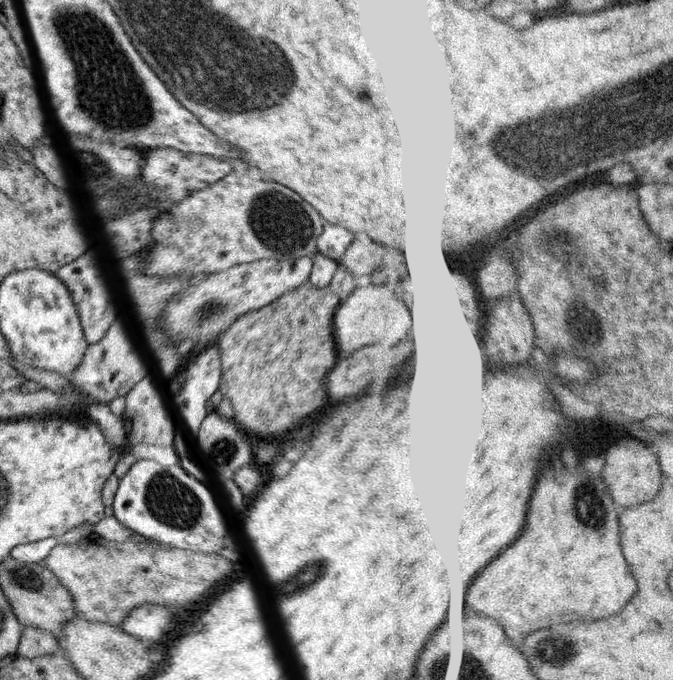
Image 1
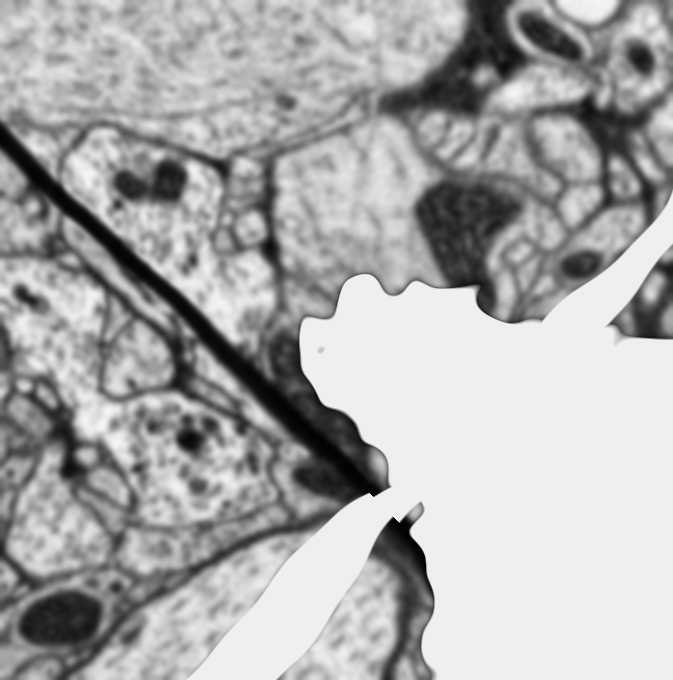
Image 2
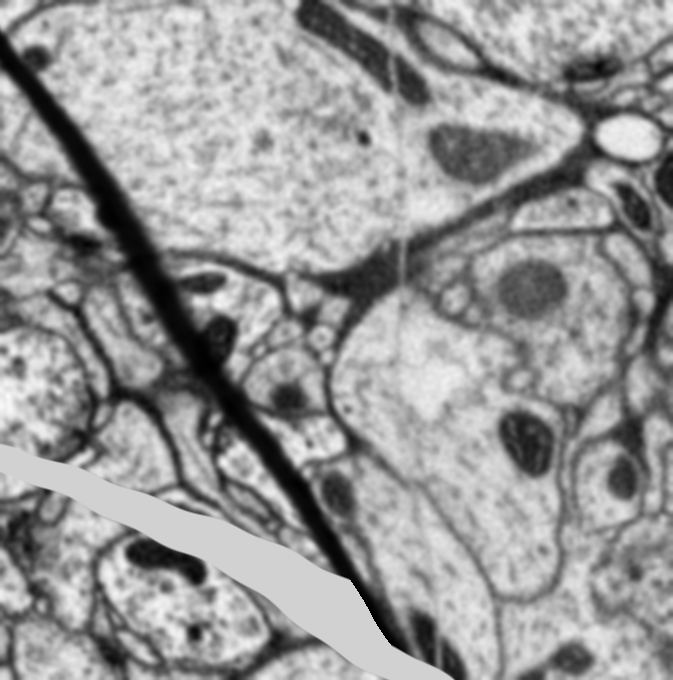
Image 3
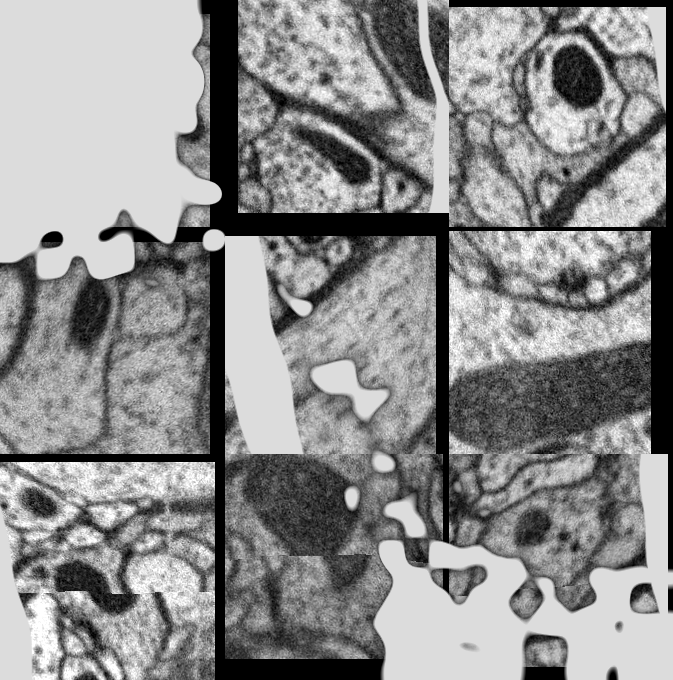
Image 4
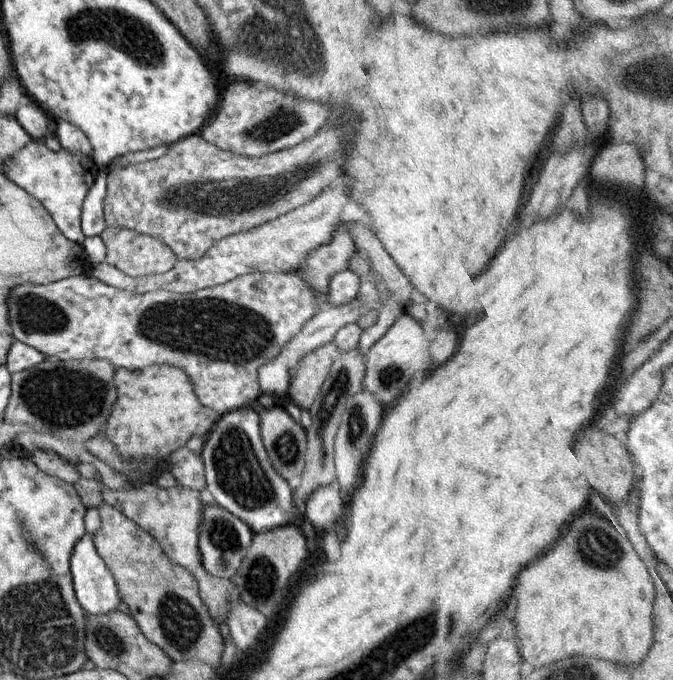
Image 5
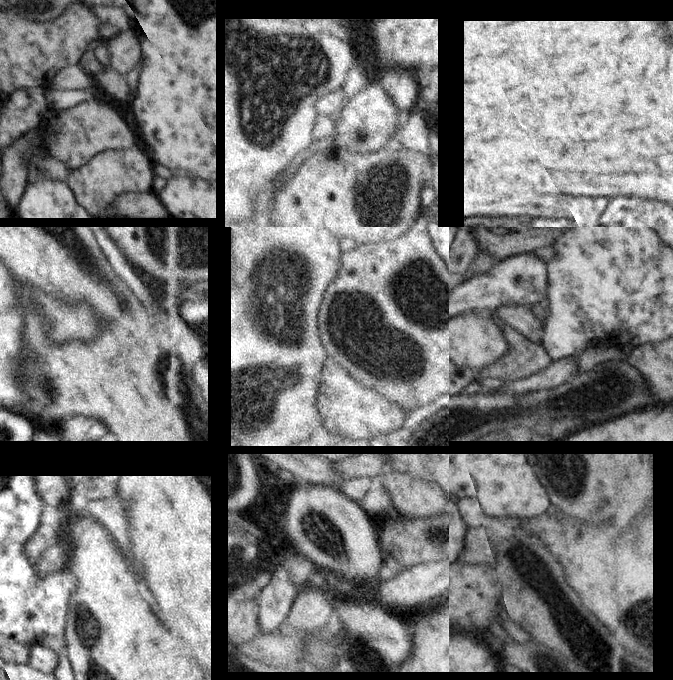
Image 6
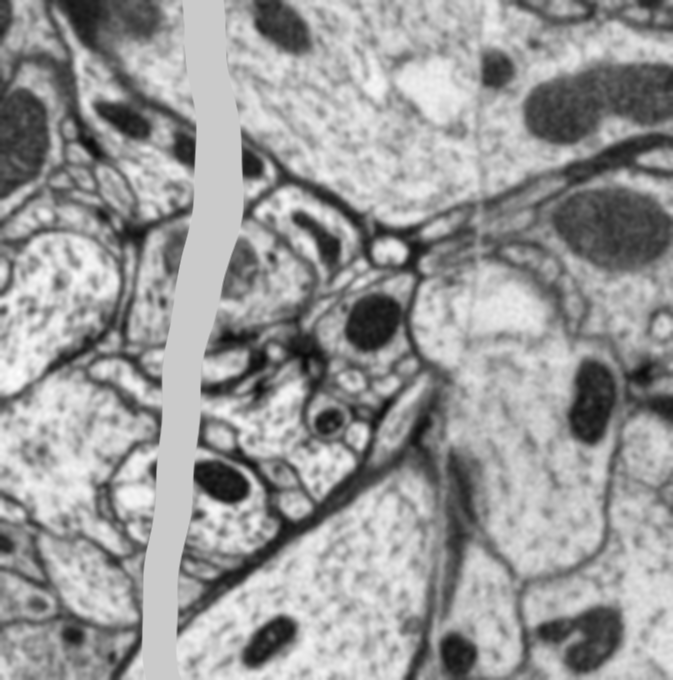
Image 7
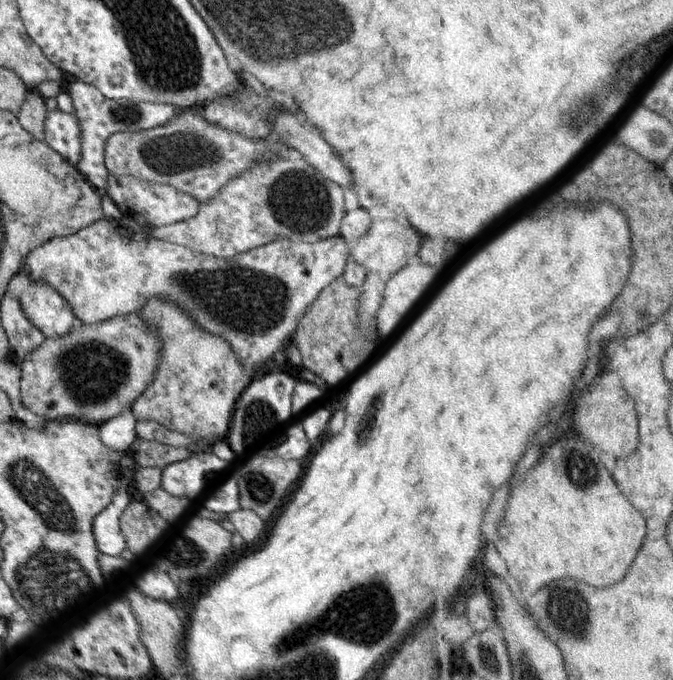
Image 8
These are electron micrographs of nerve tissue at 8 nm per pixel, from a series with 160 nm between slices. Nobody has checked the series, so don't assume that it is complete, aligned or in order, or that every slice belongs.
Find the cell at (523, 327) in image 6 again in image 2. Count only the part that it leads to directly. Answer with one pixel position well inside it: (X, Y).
(115, 521)

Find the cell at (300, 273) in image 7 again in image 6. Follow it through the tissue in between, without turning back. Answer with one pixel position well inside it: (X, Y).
(124, 50)

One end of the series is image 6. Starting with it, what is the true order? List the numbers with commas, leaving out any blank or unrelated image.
6, 2, 3, 7, 4, 1, 8, 5

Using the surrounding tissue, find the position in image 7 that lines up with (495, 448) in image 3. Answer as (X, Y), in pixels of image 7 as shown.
(555, 378)

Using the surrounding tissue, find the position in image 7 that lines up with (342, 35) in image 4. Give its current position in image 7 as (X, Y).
(155, 0)

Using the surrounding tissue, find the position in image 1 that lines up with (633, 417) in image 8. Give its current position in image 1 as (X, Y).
(658, 481)

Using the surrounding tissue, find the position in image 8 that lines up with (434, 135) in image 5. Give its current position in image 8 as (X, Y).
(472, 118)

